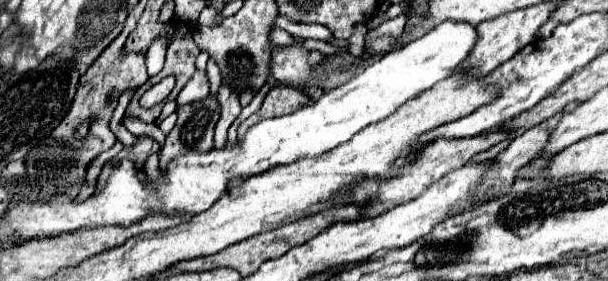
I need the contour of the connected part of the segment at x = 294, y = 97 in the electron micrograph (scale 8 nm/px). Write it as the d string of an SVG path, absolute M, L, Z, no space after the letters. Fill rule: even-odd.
M271 88L269 94L265 96L263 106L255 114L251 114L247 120L243 120L239 124L239 136L243 136L243 132L247 128L251 128L253 124L257 124L259 120L283 116L283 114L295 112L297 108L307 106L307 104L311 104L311 100L303 92L299 92L295 88Z

